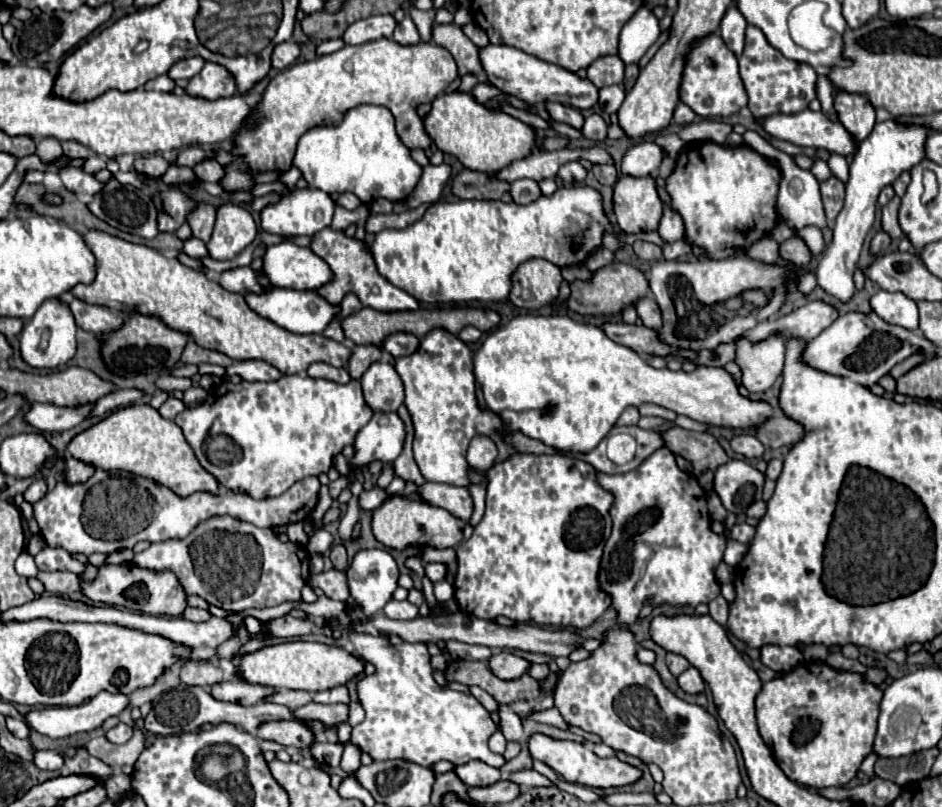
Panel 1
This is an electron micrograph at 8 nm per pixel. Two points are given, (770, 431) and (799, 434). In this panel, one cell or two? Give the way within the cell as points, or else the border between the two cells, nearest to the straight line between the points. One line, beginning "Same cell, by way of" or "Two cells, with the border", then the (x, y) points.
Same cell, by way of (785, 428)

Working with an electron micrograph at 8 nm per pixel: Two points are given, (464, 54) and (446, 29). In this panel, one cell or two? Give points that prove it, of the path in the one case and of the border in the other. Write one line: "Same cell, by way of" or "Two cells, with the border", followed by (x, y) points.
Same cell, by way of (458, 40)

